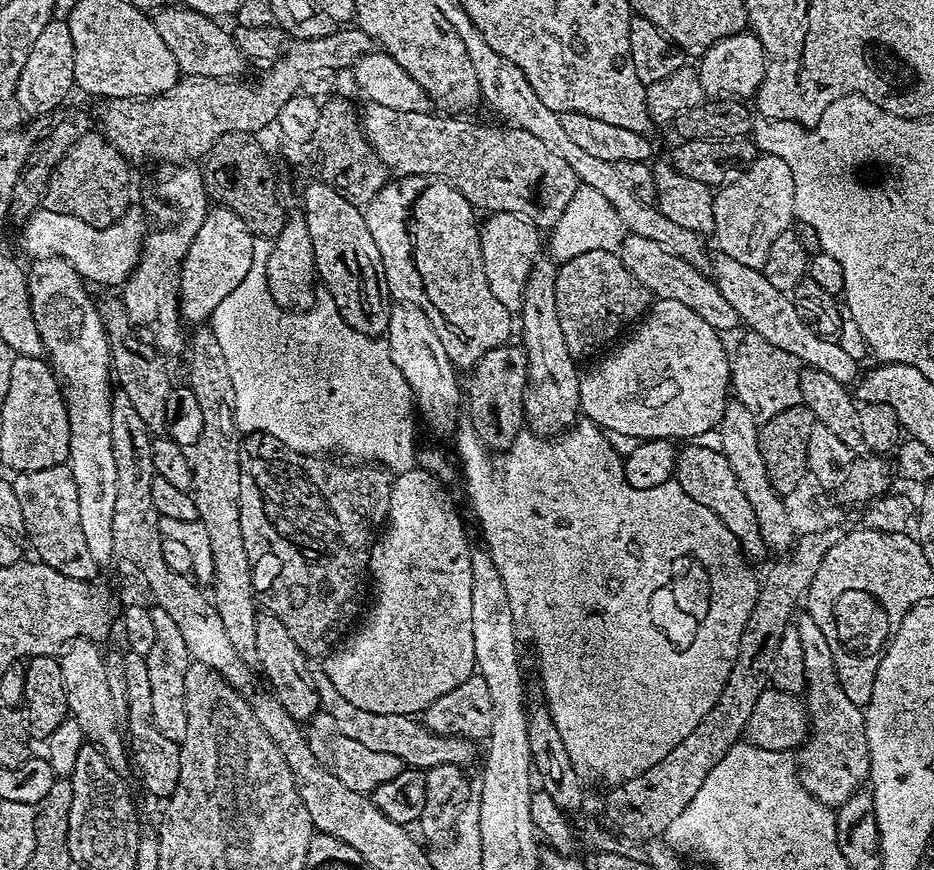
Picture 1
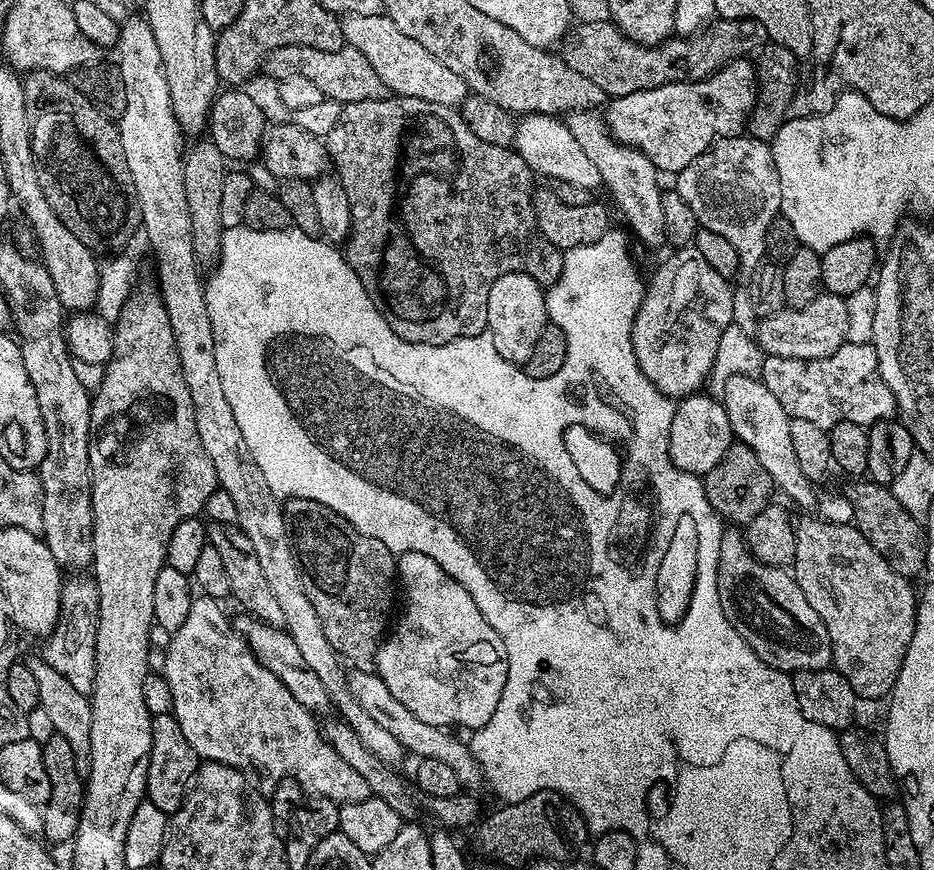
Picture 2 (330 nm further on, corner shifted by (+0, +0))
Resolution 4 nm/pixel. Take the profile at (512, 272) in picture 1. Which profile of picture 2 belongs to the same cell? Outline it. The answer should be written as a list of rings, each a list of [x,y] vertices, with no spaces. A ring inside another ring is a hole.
[[[502,274],[490,286],[486,332],[492,337],[494,350],[498,350],[503,360],[510,361],[513,366],[527,365],[528,359],[534,354],[534,346],[538,346],[549,322],[550,304],[545,289],[534,278],[530,278],[530,274]]]

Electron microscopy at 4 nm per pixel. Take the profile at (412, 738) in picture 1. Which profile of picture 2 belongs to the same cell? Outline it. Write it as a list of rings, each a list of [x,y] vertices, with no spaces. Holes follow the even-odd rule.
[[[203,594],[197,595],[190,606],[190,614],[186,614],[186,622],[182,622],[182,626],[178,626],[178,630],[171,633],[169,640],[172,641],[169,642],[168,649],[164,652],[164,680],[168,683],[168,696],[172,699],[170,712],[171,715],[176,717],[178,726],[182,726],[182,734],[186,734],[186,742],[190,742],[190,746],[196,751],[197,757],[204,762],[236,766],[241,763],[239,761],[241,756],[250,767],[257,768],[258,771],[265,772],[268,776],[273,776],[273,781],[280,782],[285,778],[291,778],[305,792],[319,796],[322,800],[330,800],[337,806],[369,799],[372,796],[372,791],[370,786],[366,786],[366,780],[362,778],[362,774],[358,774],[358,770],[352,769],[346,762],[342,762],[342,758],[338,758],[336,751],[324,739],[324,733],[317,717],[306,711],[294,699],[294,694],[290,694],[290,690],[286,690],[286,686],[282,686],[279,678],[270,670],[266,670],[266,666],[262,666],[258,662],[258,658],[253,654],[252,649],[248,647],[248,643],[232,629],[232,620],[229,617],[224,617],[224,612],[220,607],[222,607],[221,601],[213,600],[212,597]]]

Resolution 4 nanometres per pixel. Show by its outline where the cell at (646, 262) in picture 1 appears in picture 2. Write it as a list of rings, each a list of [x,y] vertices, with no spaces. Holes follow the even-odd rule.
[[[822,294],[814,298],[810,306],[785,306],[778,314],[770,314],[757,323],[754,339],[765,356],[799,360],[826,358],[849,339],[848,327],[852,324],[852,316],[848,313],[848,304],[845,297]]]

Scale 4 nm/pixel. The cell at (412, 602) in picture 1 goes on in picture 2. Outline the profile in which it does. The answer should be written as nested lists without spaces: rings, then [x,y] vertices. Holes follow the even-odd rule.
[[[405,552],[399,557],[398,584],[401,589],[404,587],[404,613],[398,618],[395,617],[390,631],[383,637],[382,643],[376,651],[375,673],[380,676],[391,694],[394,694],[399,702],[402,702],[402,705],[406,706],[407,710],[410,710],[422,722],[442,729],[447,729],[451,726],[450,724],[457,724],[460,728],[468,728],[467,730],[486,726],[486,722],[490,722],[490,714],[494,714],[494,710],[498,710],[498,698],[502,698],[502,686],[506,686],[508,677],[508,655],[506,646],[502,646],[502,638],[498,638],[498,630],[494,630],[494,626],[490,626],[490,622],[486,622],[486,618],[482,618],[482,610],[478,610],[474,598],[470,598],[470,594],[463,586],[453,576],[446,574],[446,570],[442,570],[442,566],[438,566],[438,562],[434,562],[434,558],[430,558],[426,554]]]

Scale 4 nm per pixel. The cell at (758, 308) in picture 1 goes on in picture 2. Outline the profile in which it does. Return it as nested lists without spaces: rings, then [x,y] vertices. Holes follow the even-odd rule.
[[[575,111],[566,116],[566,123],[570,134],[574,134],[578,146],[586,153],[586,158],[598,166],[601,185],[612,195],[618,211],[624,215],[626,223],[632,227],[632,232],[648,248],[656,248],[665,243],[667,234],[665,215],[662,210],[663,191],[660,186],[661,177],[656,168],[636,148],[620,144],[608,132],[608,125],[604,123],[603,115],[599,111]]]

